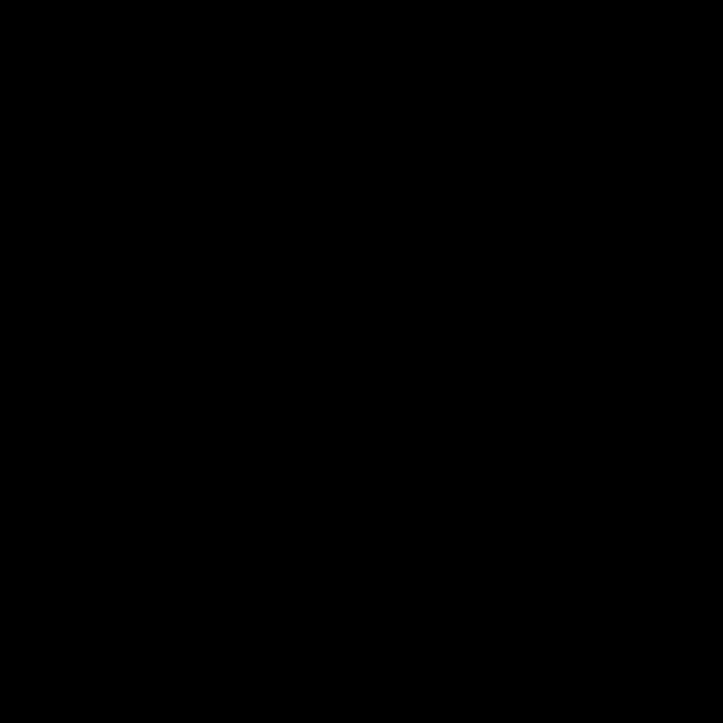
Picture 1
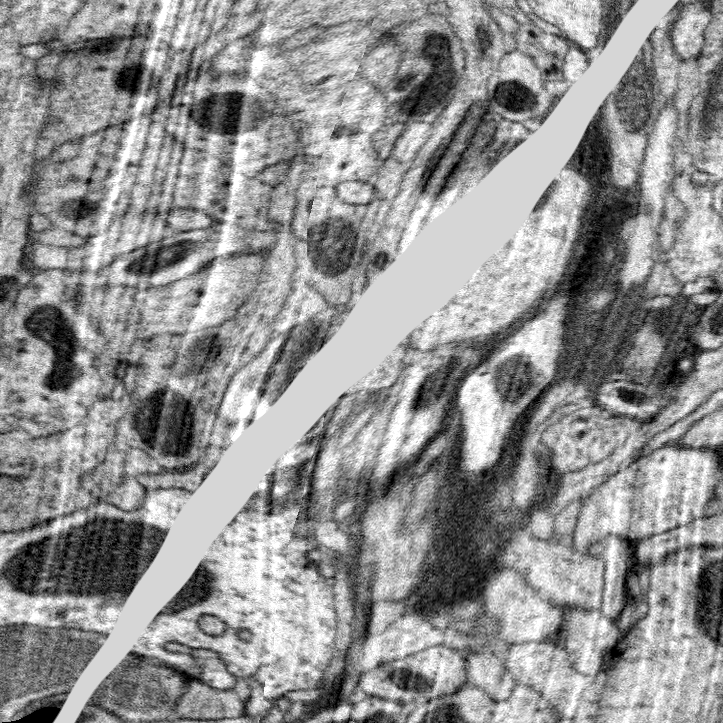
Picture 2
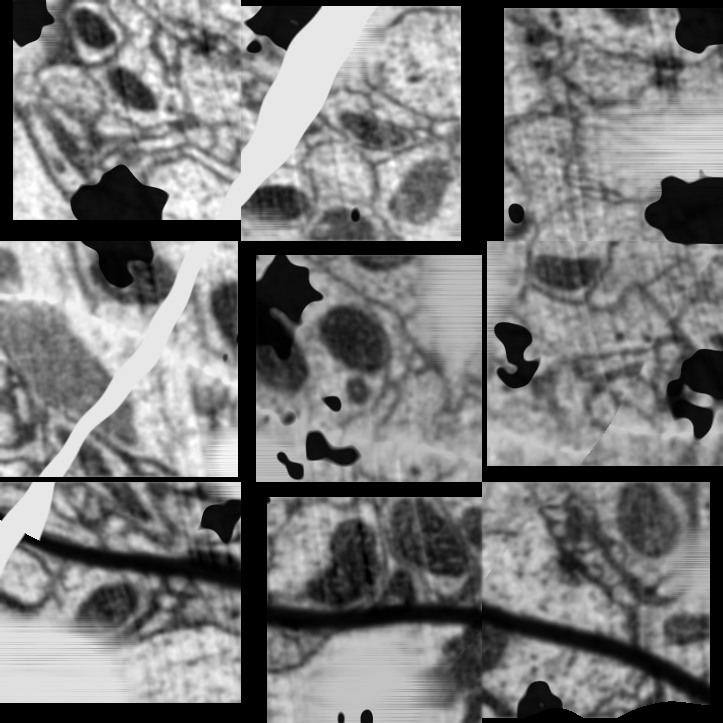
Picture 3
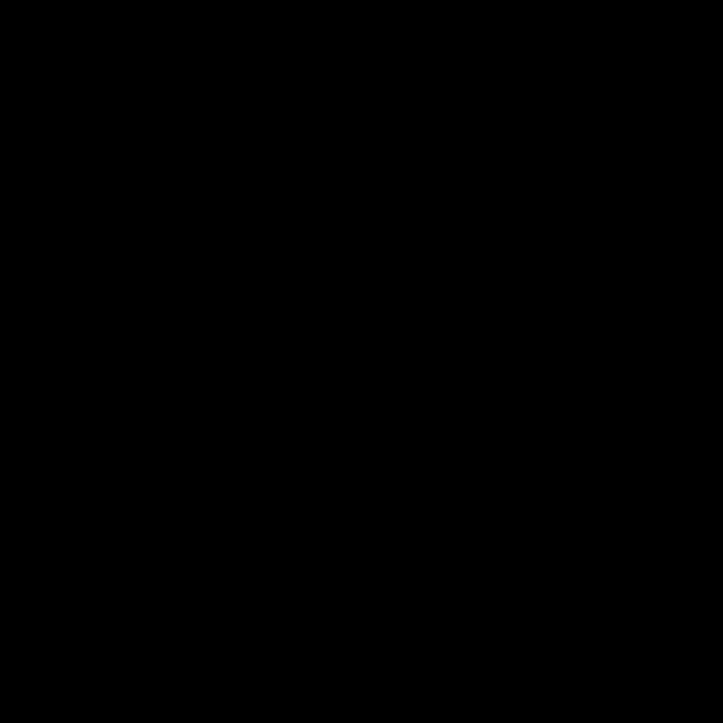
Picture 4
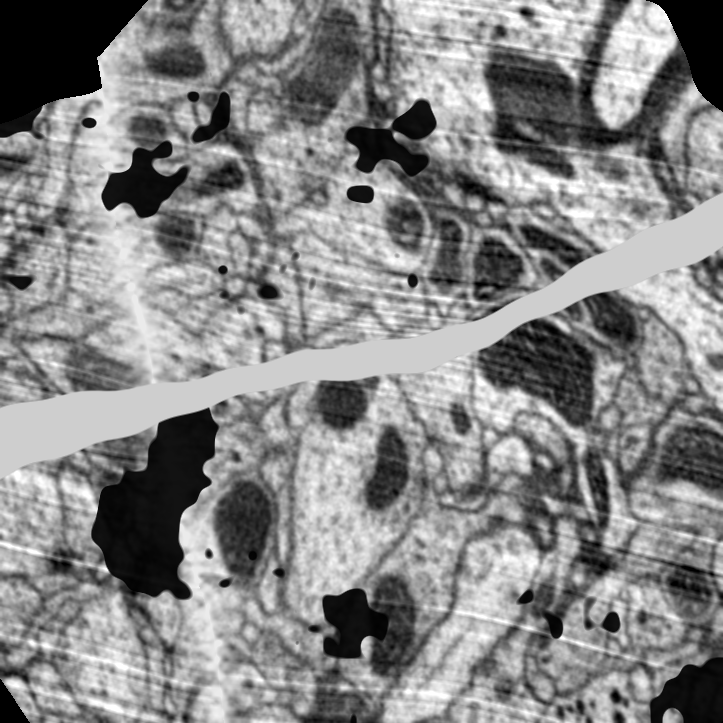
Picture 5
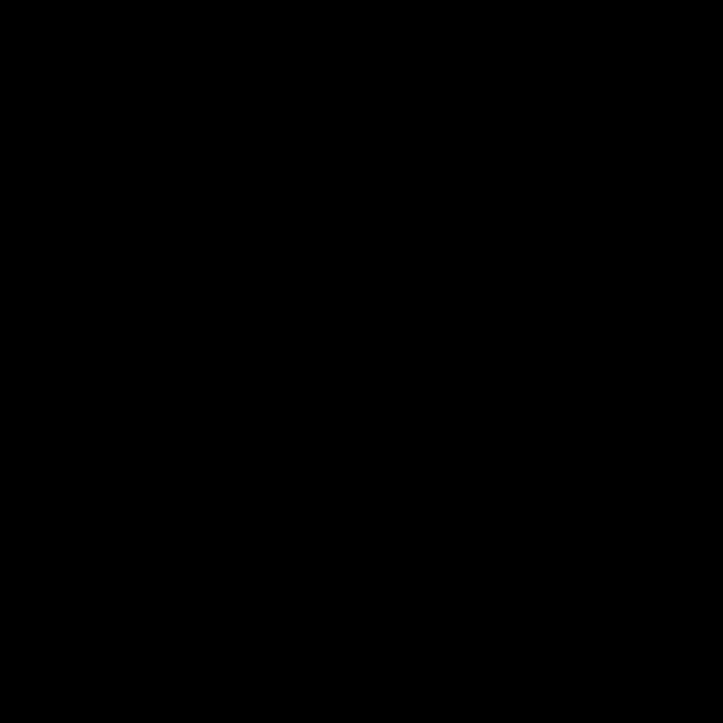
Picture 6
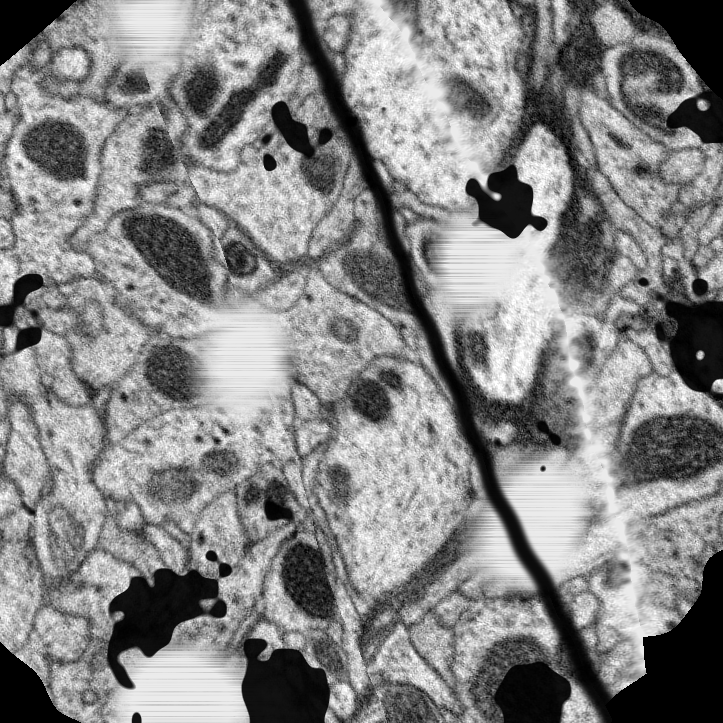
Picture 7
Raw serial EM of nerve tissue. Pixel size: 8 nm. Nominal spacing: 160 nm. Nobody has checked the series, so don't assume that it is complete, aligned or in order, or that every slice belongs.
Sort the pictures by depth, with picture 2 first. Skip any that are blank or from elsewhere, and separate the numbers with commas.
2, 7, 5, 3

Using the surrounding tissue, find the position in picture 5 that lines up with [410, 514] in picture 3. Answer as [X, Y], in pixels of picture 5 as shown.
[434, 285]

